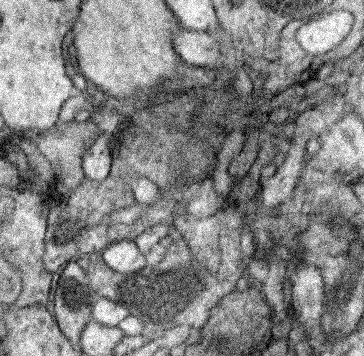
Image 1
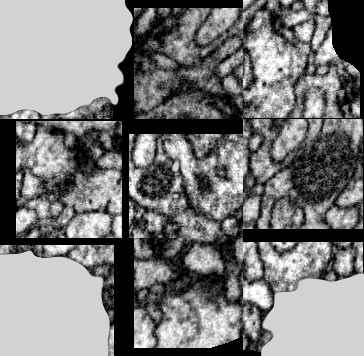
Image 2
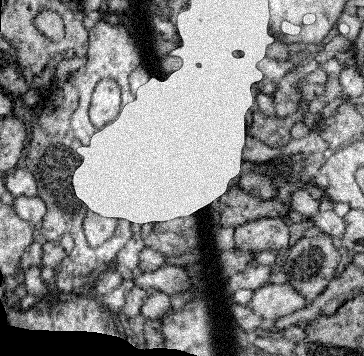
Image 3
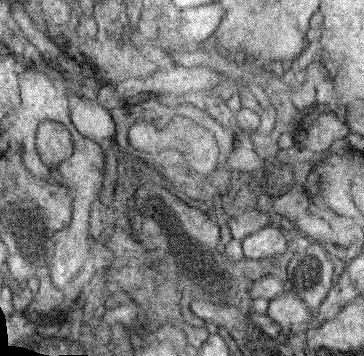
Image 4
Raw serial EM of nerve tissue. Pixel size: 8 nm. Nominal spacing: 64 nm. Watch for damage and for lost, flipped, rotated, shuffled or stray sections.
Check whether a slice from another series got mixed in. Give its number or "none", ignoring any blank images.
none

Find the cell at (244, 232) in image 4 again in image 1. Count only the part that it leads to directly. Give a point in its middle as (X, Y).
(146, 240)

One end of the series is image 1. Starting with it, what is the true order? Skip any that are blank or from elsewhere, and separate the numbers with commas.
1, 4, 3, 2

